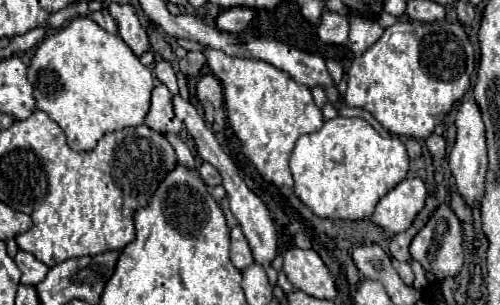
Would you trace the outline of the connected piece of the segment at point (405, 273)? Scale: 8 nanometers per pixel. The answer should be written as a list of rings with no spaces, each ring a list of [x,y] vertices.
[[[392,258],[392,266],[394,266],[394,270],[398,272],[398,276],[400,276],[406,284],[412,284],[414,274],[412,274],[412,270],[410,270],[410,266],[408,266],[406,262],[398,262],[398,260],[394,260],[394,258]]]

